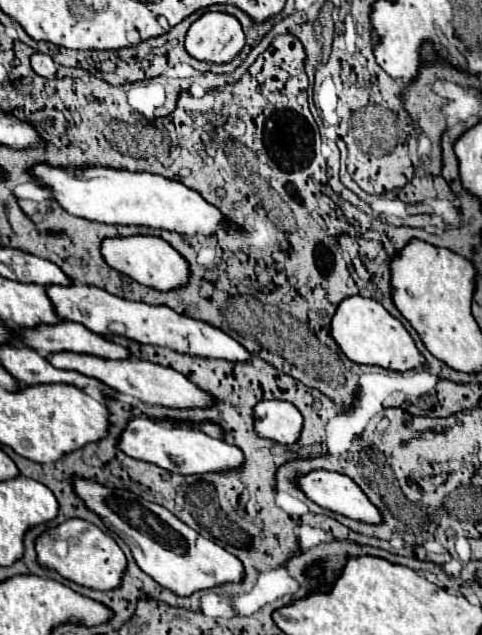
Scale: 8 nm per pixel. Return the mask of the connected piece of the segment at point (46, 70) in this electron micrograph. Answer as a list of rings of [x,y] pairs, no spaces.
[[[34,52],[32,58],[30,58],[30,64],[32,64],[32,70],[34,70],[38,76],[52,78],[52,76],[56,74],[56,64],[52,62],[52,58],[50,58],[48,54]]]

